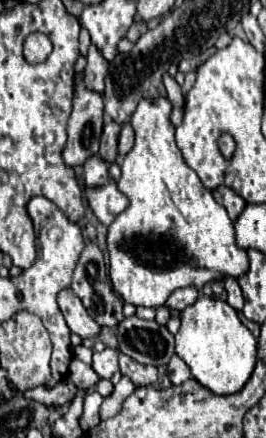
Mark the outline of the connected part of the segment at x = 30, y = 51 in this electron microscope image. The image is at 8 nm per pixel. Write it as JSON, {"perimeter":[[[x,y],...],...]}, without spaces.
{"perimeter":[[[33,32],[25,38],[23,42],[23,56],[29,64],[39,64],[45,62],[47,56],[51,54],[51,40],[41,34],[41,32]]]}

